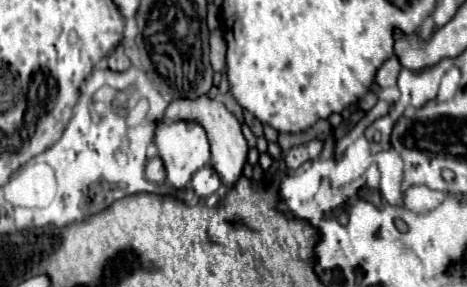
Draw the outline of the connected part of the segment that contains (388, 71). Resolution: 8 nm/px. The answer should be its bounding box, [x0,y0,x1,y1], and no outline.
[376,55,402,89]

